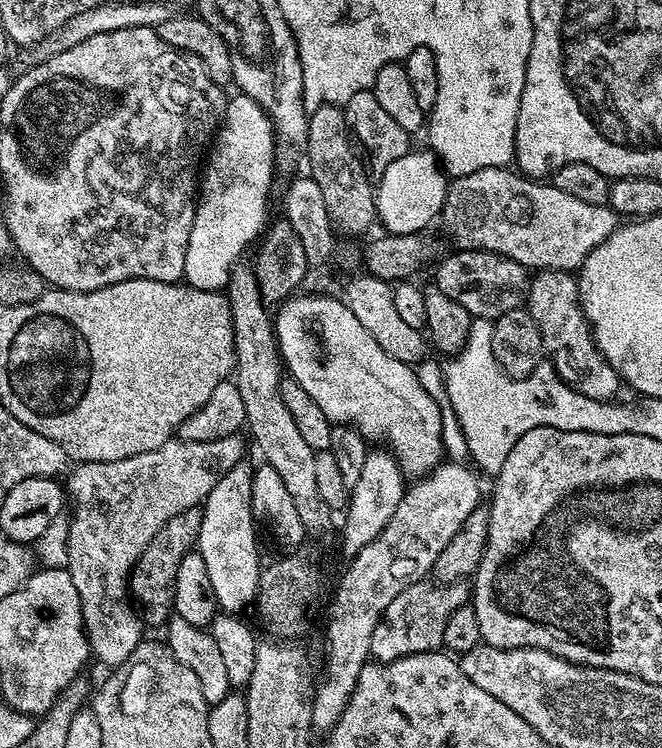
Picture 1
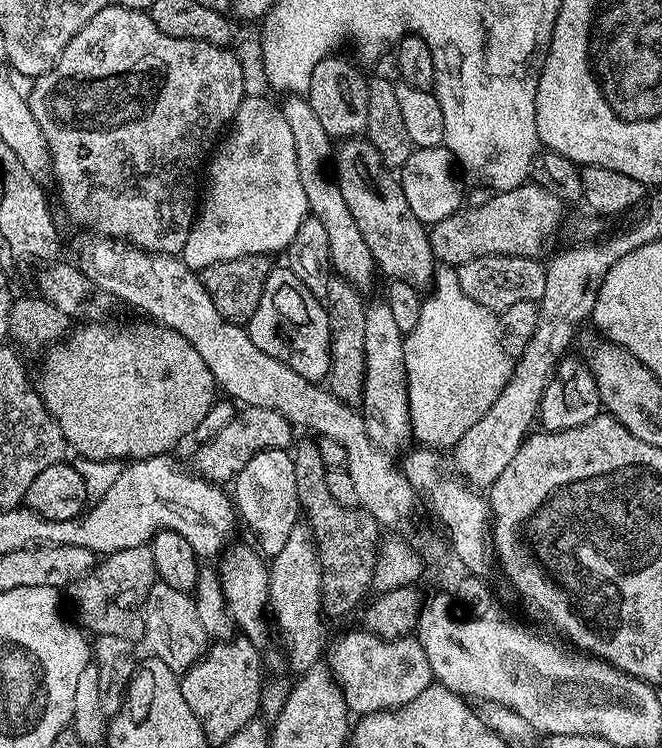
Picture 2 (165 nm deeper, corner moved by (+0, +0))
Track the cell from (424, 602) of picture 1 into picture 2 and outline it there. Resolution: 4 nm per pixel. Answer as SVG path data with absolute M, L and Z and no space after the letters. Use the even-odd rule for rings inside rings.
M348 632L333 648L331 645L326 664L340 685L349 713L360 716L402 708L434 682L430 662L426 662L426 650L411 635L383 640L372 632Z

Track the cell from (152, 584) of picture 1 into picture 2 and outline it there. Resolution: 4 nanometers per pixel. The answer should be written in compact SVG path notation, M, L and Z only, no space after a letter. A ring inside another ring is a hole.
M148 544L130 546L130 550L110 553L103 557L92 571L70 585L72 600L76 603L75 619L79 627L85 633L96 636L114 634L114 638L126 638L133 642L143 641L144 599L156 583L158 577L154 566L154 554Z

